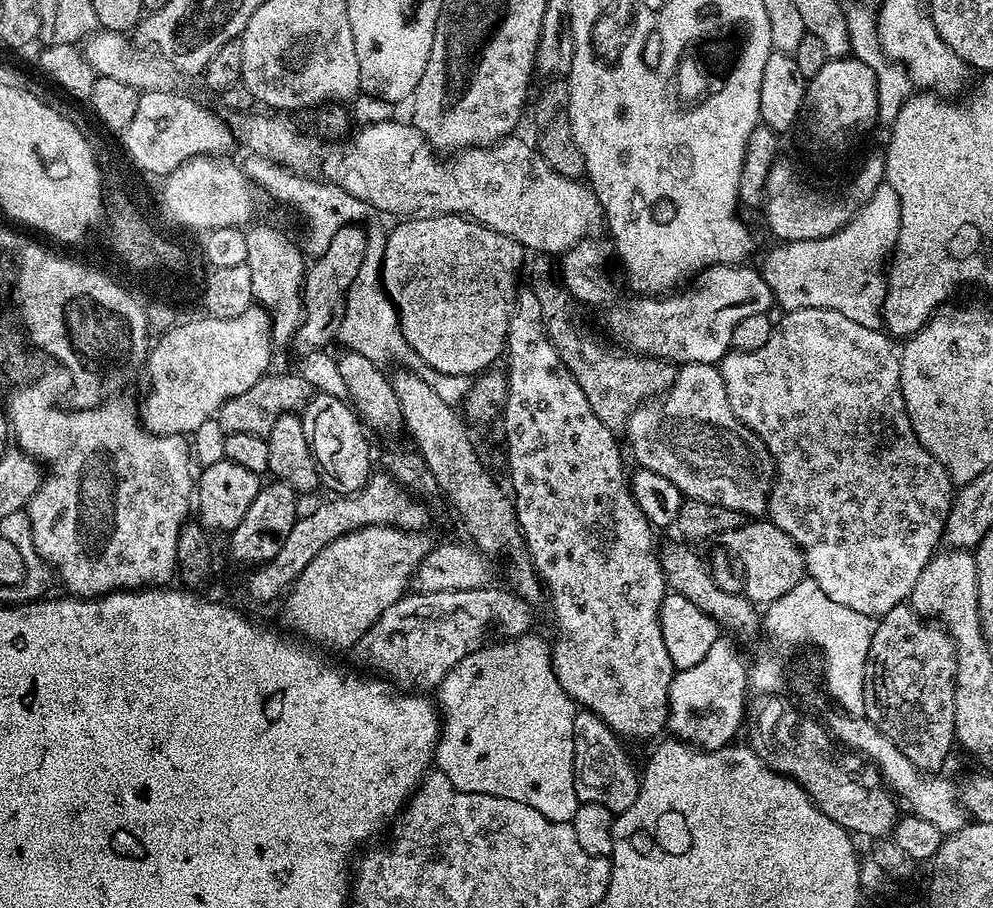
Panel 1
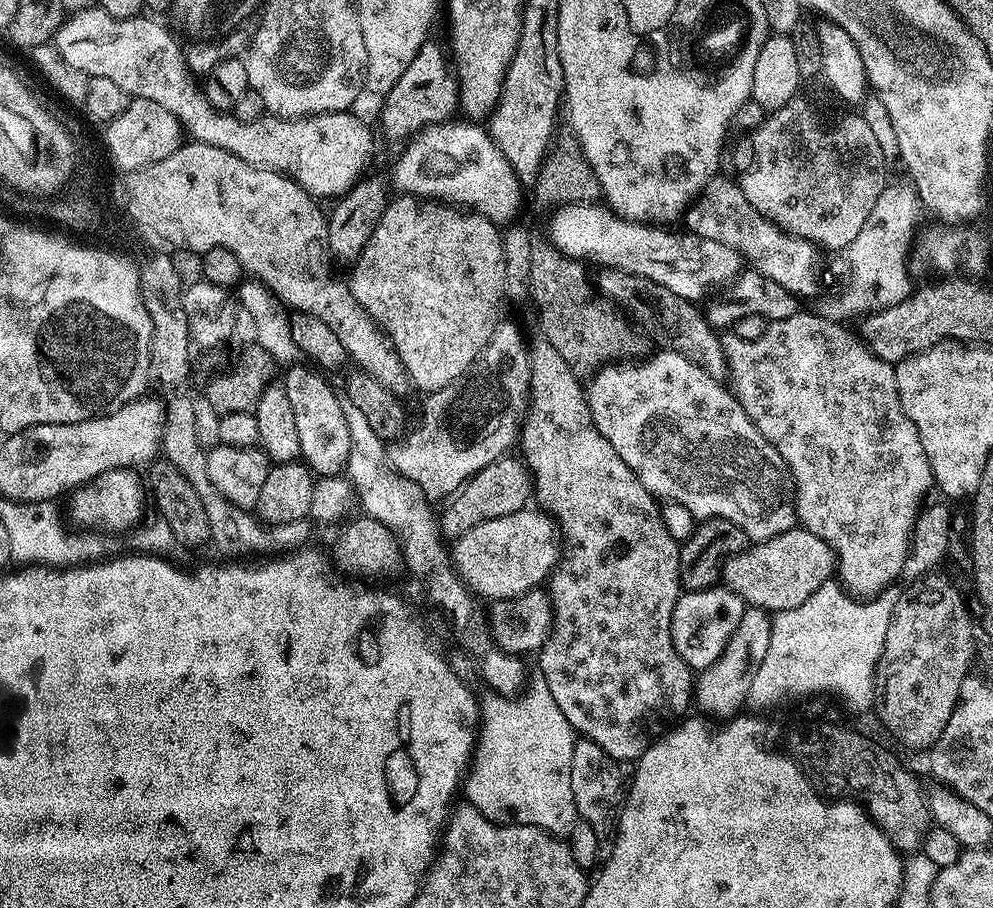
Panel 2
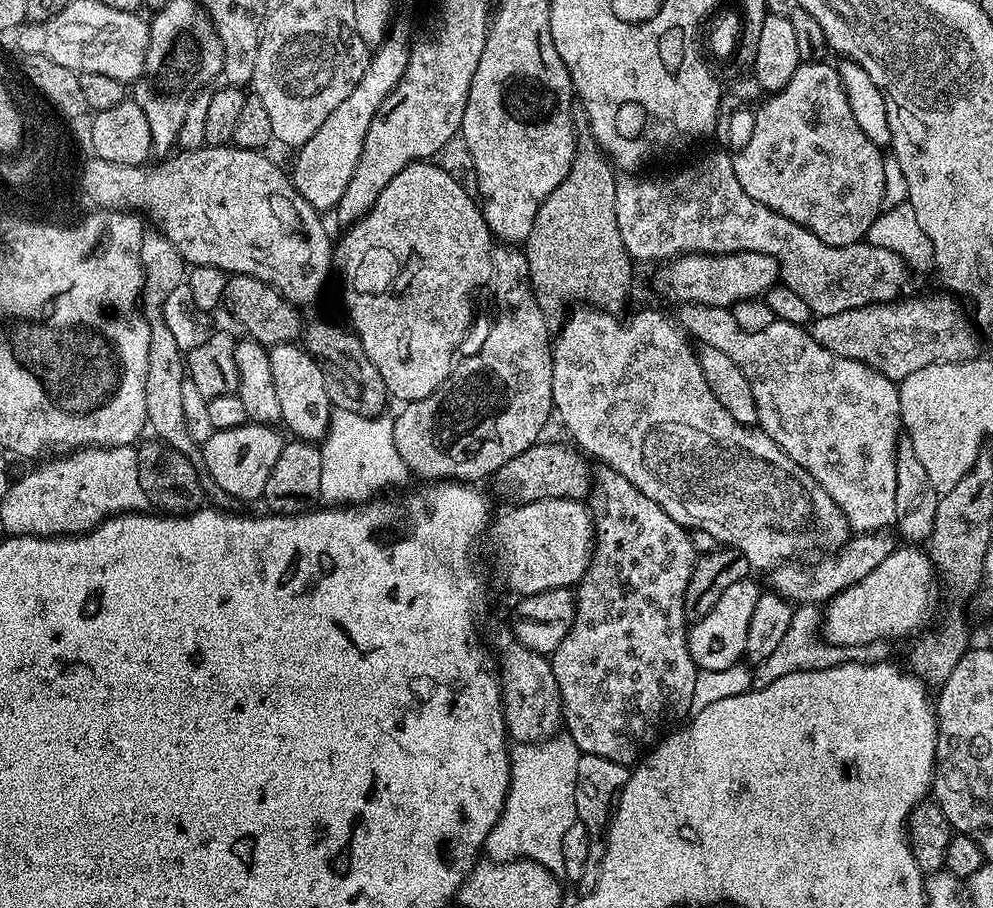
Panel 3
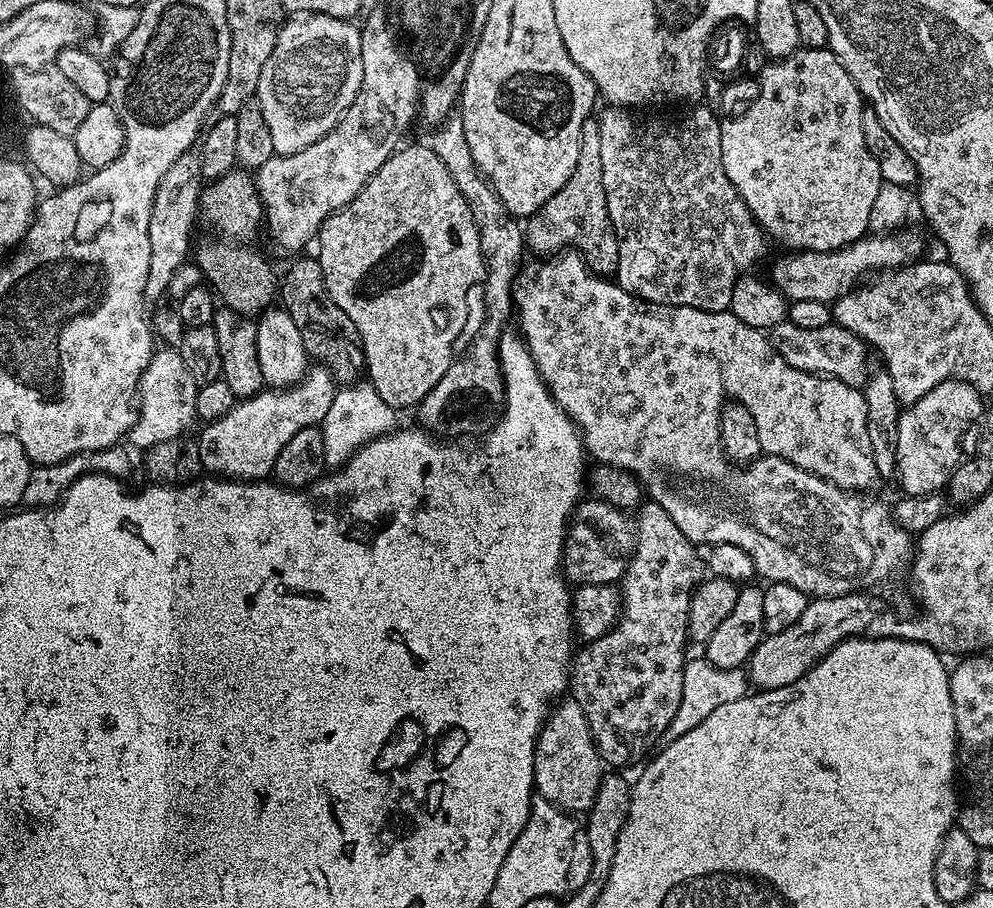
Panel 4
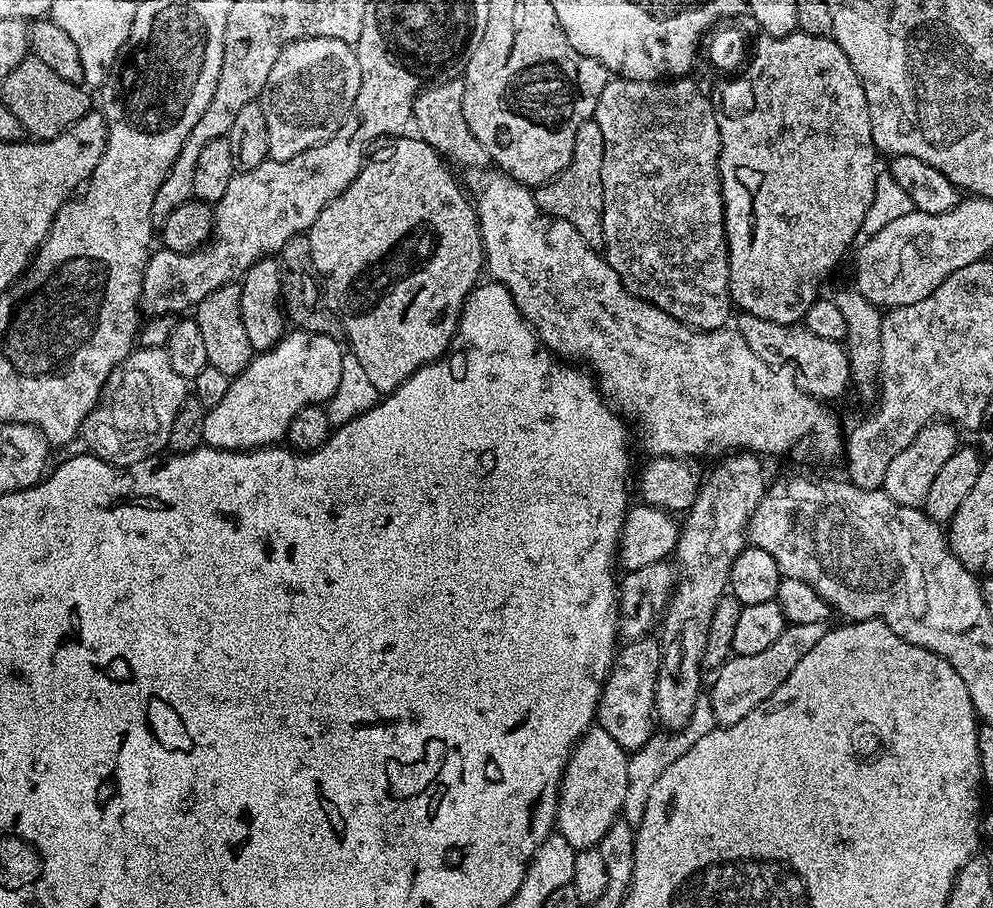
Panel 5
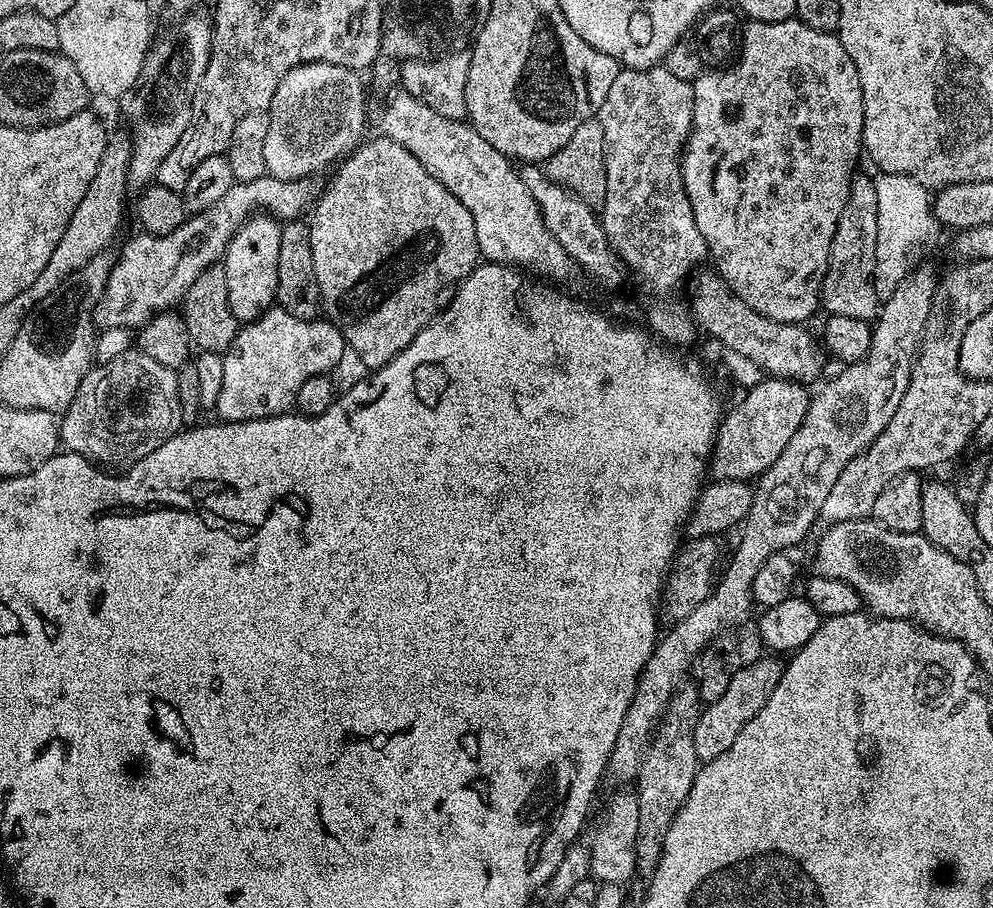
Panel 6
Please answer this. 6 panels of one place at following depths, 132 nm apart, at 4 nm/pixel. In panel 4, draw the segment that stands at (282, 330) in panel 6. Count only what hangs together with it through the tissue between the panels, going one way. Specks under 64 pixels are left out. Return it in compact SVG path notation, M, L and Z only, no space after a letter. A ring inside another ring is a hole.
M323 366L309 367L300 383L275 390L262 390L256 396L237 399L236 404L222 418L207 421L198 435L200 445L200 467L205 473L216 478L227 478L241 482L260 482L273 475L278 454L282 446L298 434L303 428L314 428L322 424L329 407L332 405L338 385L332 377L332 371Z

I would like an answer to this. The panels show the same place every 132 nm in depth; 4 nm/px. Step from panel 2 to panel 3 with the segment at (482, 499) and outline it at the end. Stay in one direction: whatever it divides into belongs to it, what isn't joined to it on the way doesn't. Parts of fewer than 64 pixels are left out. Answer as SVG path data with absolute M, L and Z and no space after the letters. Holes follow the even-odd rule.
M546 440L532 444L523 452L516 455L505 466L499 468L492 478L498 492L504 496L508 502L529 504L530 501L542 501L546 498L566 498L567 500L583 501L591 493L591 467L588 468L589 461L580 450L571 443L562 444L560 442L546 442Z

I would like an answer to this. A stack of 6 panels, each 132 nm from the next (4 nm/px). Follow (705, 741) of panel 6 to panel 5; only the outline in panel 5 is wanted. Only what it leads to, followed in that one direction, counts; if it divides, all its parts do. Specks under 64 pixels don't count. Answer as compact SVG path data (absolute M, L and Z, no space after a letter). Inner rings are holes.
M818 622L788 624L784 632L778 634L777 640L771 646L766 646L766 650L759 654L733 655L729 658L715 673L716 681L710 692L715 723L723 726L738 722L746 718L754 706L770 698L770 694L774 694L774 690L786 682L790 670L794 670L794 666L798 666L798 662L802 662L802 658L806 658L811 648L824 637L825 631L825 625Z

